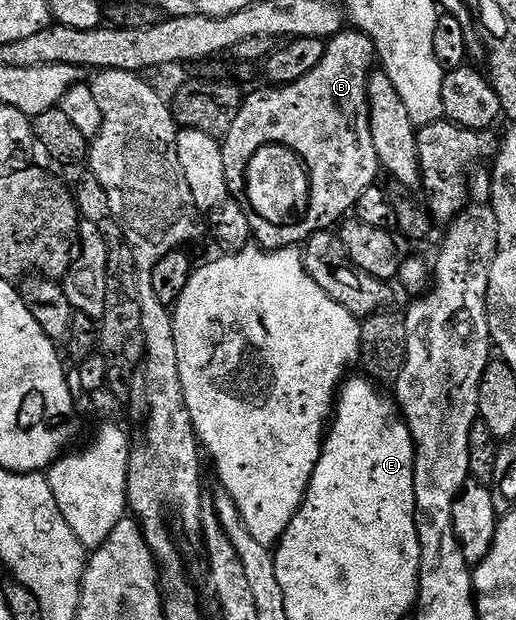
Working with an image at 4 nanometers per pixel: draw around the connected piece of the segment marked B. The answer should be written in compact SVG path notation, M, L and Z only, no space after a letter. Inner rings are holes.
M345 28L327 43L324 58L318 64L318 68L314 68L314 72L306 72L306 76L302 76L302 80L298 80L289 86L272 86L271 88L267 88L268 90L256 90L253 94L249 93L247 97L245 97L242 108L238 112L238 116L234 116L234 125L230 127L230 132L228 134L230 136L234 136L234 134L236 134L236 136L256 136L258 142L242 142L242 158L240 158L240 162L238 162L238 158L236 158L236 162L232 162L232 168L226 166L226 184L228 185L229 195L238 203L242 208L242 212L246 214L246 219L249 220L251 237L255 239L256 242L257 240L260 241L261 243L257 243L259 243L265 251L286 250L299 247L301 244L307 242L309 236L316 233L317 230L332 228L332 225L335 227L341 219L351 215L353 211L355 211L356 202L362 196L362 192L366 192L366 188L377 185L379 178L376 177L381 177L382 171L380 168L380 161L378 160L378 152L374 152L374 136L370 136L370 104L368 103L368 76L373 73L377 62L376 45L364 34L361 34L359 30L355 28ZM270 140L272 140L272 142L278 142L280 148L290 148L297 152L305 152L304 150L308 150L308 158L306 154L306 166L305 163L301 161L299 164L282 164L282 166L278 168L278 166L274 164L274 158L272 158L272 162L268 160L268 166L260 166L258 172L256 172L256 170L252 168L254 164L250 164L250 162L252 162L250 154L252 154L260 144L270 142ZM270 168L272 168L272 172L276 172L276 170L282 172L284 178L280 178L280 176L266 178L266 170L270 170Z

